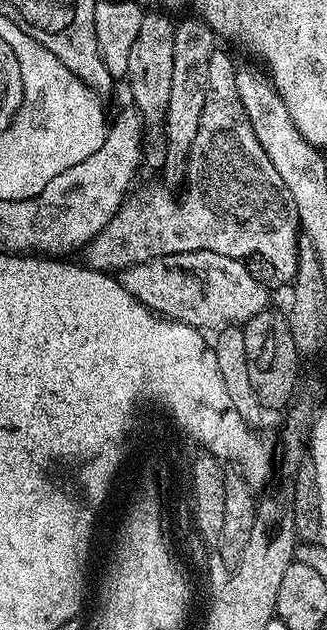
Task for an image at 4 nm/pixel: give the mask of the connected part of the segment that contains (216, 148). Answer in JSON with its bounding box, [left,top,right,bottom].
[84,49,300,280]

